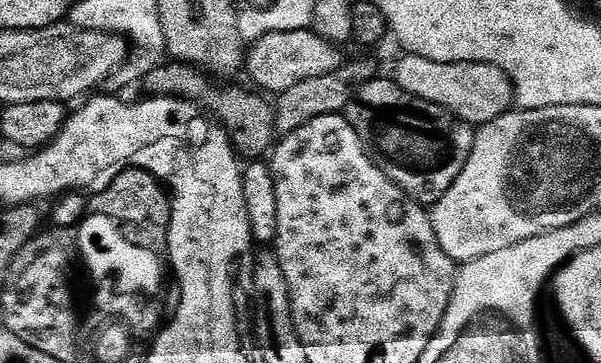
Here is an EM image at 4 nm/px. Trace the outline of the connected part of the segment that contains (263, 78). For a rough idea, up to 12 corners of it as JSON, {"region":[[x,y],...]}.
{"region":[[309,28],[252,41],[247,73],[280,94],[338,72],[338,45]]}

